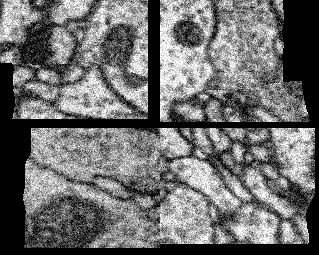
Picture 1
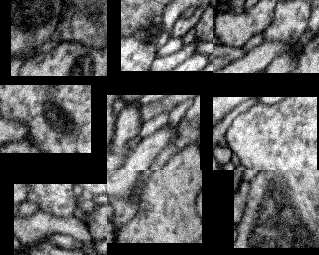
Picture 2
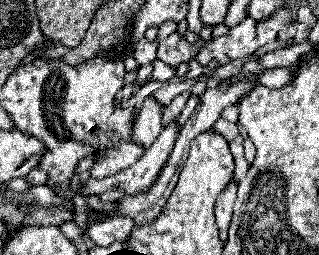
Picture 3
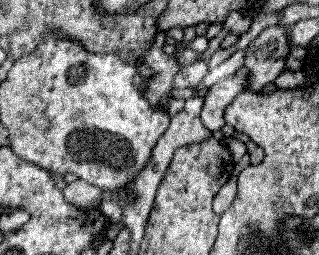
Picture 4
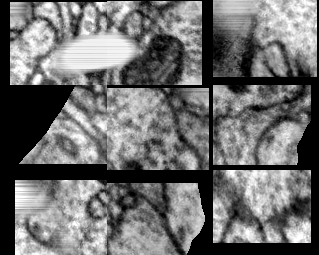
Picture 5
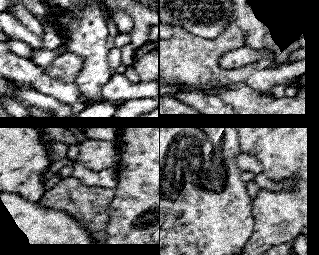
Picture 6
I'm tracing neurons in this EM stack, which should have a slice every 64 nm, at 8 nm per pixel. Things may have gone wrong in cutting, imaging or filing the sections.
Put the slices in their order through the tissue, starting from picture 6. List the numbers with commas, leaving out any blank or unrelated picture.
6, 5, 4, 1, 2, 3

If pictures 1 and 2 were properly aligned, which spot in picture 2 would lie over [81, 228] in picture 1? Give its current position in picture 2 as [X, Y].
[288, 232]

